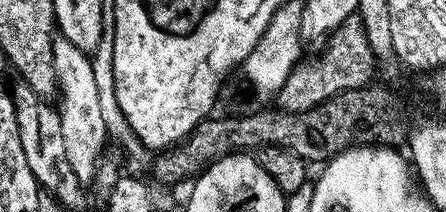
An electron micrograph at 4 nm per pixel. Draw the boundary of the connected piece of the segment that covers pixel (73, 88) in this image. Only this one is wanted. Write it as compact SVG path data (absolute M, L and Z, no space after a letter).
M57 35L52 42L54 54L54 74L58 89L58 111L62 122L62 138L66 145L66 155L70 161L70 170L78 174L81 186L96 176L96 167L100 164L100 155L104 144L109 143L106 122L102 122L102 98L98 98L98 82L94 80L94 70L89 53L78 50L65 36Z

